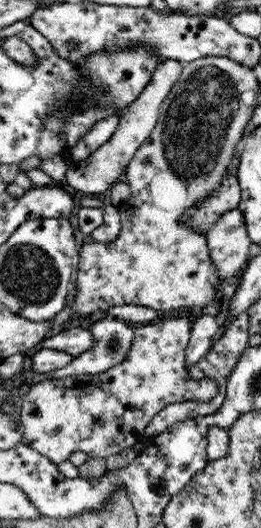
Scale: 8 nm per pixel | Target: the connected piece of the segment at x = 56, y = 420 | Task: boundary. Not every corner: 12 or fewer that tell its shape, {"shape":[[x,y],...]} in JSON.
{"shape":[[192,320],[135,326],[123,362],[22,396],[22,444],[107,459],[167,404],[209,402]]}

